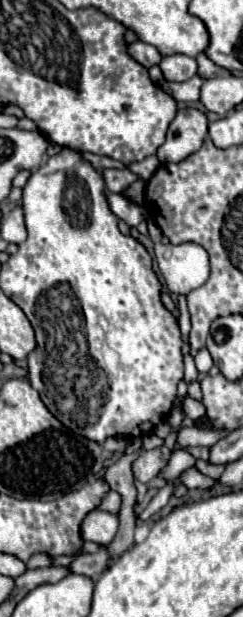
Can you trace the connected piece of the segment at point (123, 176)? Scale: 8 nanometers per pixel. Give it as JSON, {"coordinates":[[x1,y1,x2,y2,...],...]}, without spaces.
{"coordinates":[[123,168,123,170,101,170,105,182,107,182,107,190,113,192,113,194,123,194,129,184,133,184,137,180,137,176,129,170,129,168]]}

